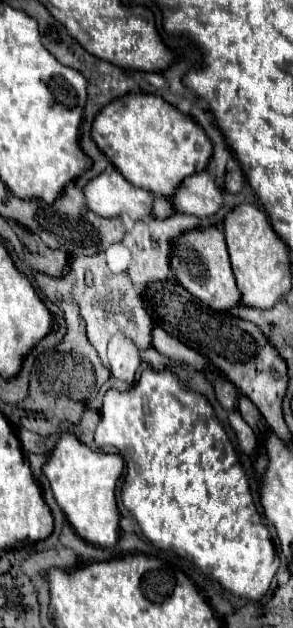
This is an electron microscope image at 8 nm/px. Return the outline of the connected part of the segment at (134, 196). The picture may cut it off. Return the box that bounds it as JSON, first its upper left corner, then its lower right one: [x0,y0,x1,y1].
[84,167,152,221]

